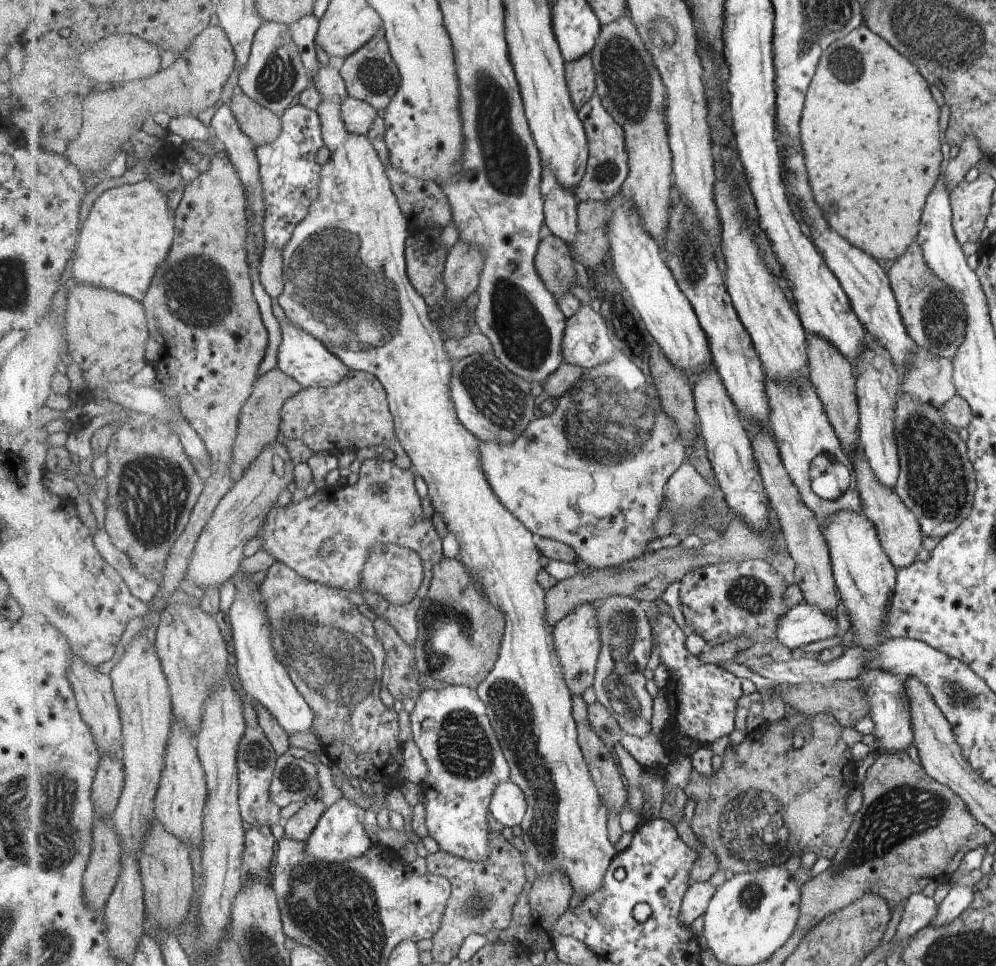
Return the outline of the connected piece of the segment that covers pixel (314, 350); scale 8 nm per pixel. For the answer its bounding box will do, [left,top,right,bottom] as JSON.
[278,319,351,388]

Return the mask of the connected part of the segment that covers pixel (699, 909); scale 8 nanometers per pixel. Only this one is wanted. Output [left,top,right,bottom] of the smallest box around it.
[680,881,718,924]

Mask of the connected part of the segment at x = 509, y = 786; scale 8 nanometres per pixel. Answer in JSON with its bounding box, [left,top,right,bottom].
[491,780,529,826]

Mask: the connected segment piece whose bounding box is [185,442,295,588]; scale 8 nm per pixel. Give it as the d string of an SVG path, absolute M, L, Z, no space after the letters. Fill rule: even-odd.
M281 442L270 444L249 467L249 472L243 476L243 480L239 479L235 484L231 496L225 496L225 500L217 508L221 512L213 516L211 524L201 533L191 564L185 572L185 576L191 577L195 585L201 588L219 586L240 571L242 560L245 558L245 544L253 536L260 534L268 514L278 504L279 494L294 481L295 467L290 465L290 462L291 456L287 452L287 446ZM278 460L285 462L284 474L279 474L275 470L275 462Z

